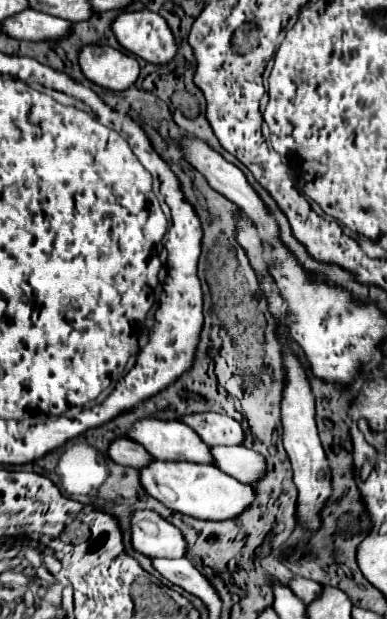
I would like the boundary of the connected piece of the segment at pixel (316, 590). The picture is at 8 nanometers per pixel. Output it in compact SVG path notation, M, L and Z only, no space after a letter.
M295 577L289 583L289 589L303 601L303 603L313 603L313 599L317 599L317 595L321 595L321 585L311 581L311 579L303 579L303 577Z

